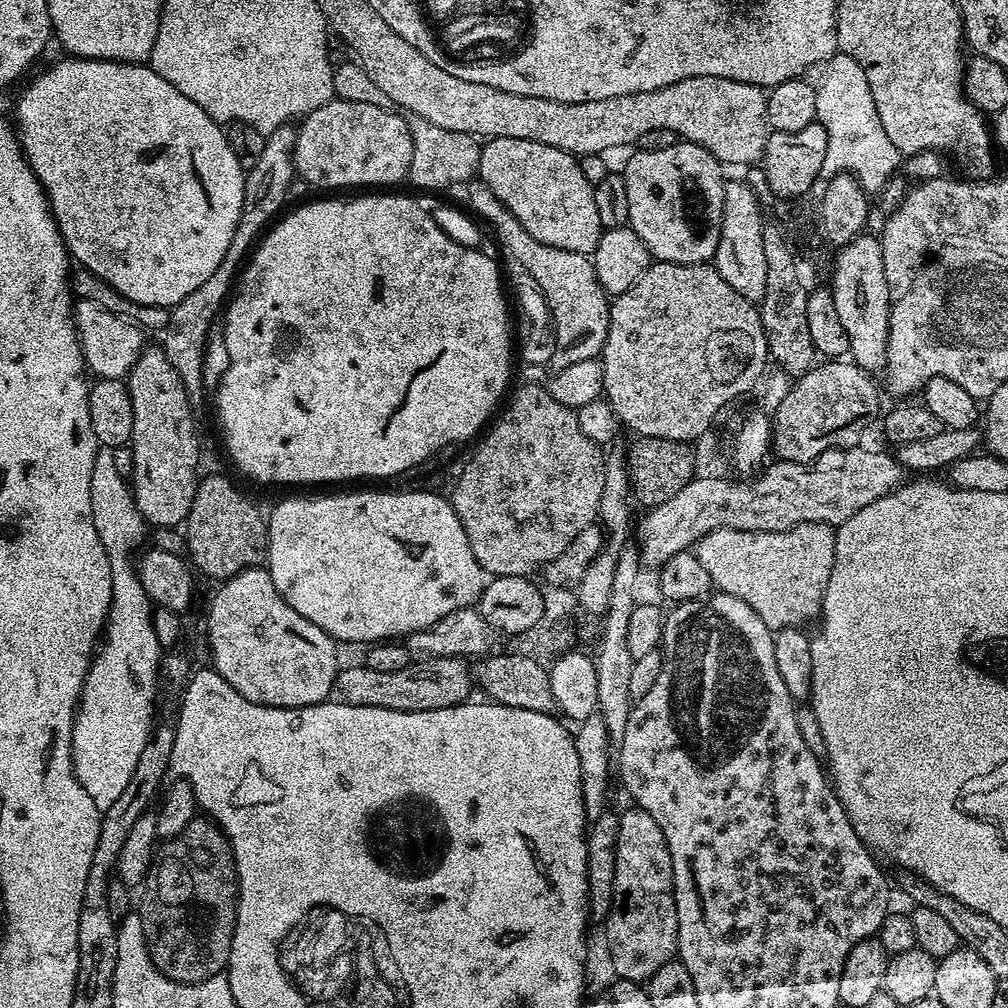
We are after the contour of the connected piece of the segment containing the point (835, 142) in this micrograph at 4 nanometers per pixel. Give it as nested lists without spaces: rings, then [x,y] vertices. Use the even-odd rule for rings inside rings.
[[[837,52],[828,61],[827,68],[826,76],[817,85],[815,100],[817,123],[827,130],[827,152],[820,173],[825,179],[851,173],[867,193],[881,193],[902,161],[902,153],[883,129],[861,64],[849,55]]]

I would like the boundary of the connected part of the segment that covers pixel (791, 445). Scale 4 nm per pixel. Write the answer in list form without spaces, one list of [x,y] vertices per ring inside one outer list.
[[[848,358],[817,363],[806,375],[795,377],[796,385],[781,398],[776,413],[770,416],[775,459],[810,462],[826,454],[826,450],[857,447],[864,431],[875,420],[877,423],[882,412],[880,392],[872,380],[875,379]]]

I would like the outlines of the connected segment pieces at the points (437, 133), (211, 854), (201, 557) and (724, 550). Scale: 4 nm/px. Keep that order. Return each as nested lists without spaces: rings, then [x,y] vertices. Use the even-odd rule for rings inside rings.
[[[413,112],[403,113],[406,126],[412,135],[412,157],[407,179],[416,188],[452,188],[455,184],[467,185],[479,173],[481,141],[458,130],[445,130],[434,126],[426,118]]]
[[[197,818],[186,826],[186,830],[163,841],[144,890],[144,901],[141,904],[139,901],[138,911],[148,953],[160,973],[179,984],[201,984],[212,976],[221,975],[228,967],[232,949],[238,895],[236,864],[232,861],[232,848],[224,829],[211,818]]]
[[[220,474],[205,475],[208,477],[205,480],[203,477],[197,483],[194,502],[186,521],[187,555],[199,575],[201,572],[215,582],[223,582],[237,576],[242,570],[263,565],[267,561],[268,521],[265,513],[256,509],[255,502],[247,500],[236,489],[230,477],[216,475]]]
[[[818,522],[799,524],[785,532],[743,532],[723,528],[702,537],[694,551],[702,566],[706,566],[706,574],[710,574],[713,585],[719,591],[742,598],[742,602],[746,602],[768,628],[799,628],[808,626],[812,619],[815,621],[821,615],[826,586],[834,566],[836,534],[833,525]]]

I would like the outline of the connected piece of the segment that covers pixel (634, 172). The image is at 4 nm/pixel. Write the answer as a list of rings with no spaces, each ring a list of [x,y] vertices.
[[[679,142],[666,150],[633,151],[628,165],[622,168],[629,202],[627,227],[642,238],[649,253],[665,264],[706,264],[715,257],[722,230],[722,198],[726,183],[725,169],[702,146]]]

